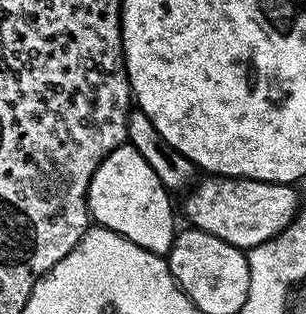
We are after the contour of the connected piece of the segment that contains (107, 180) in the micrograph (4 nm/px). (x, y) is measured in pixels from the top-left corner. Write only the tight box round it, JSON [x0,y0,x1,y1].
[88,145,178,257]

